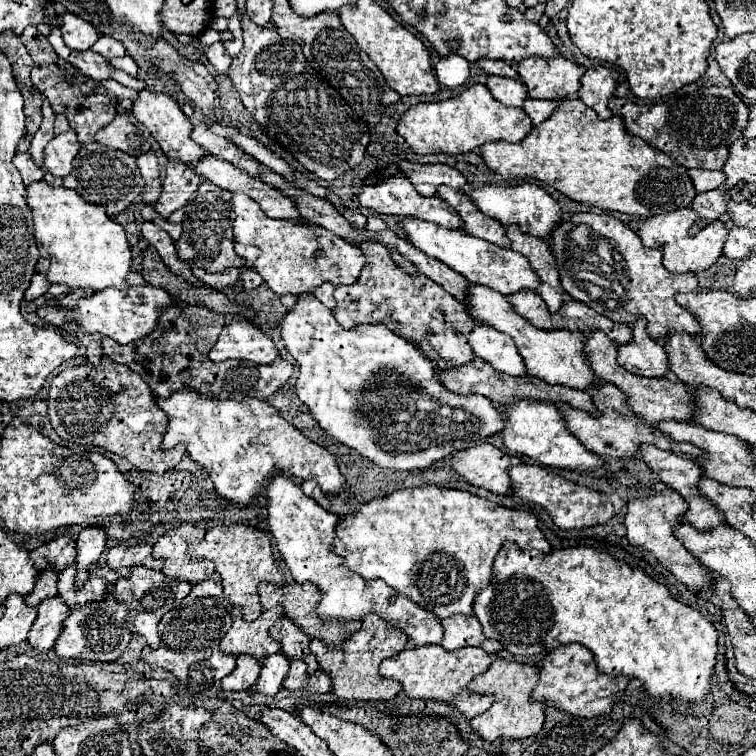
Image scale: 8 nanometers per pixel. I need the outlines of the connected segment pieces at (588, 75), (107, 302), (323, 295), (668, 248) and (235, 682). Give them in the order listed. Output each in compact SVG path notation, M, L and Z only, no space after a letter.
M593 66L587 68L581 76L581 88L577 92L579 100L585 102L585 106L593 108L601 120L609 118L609 106L607 100L613 96L613 90L617 86L617 72L609 70L605 66Z
M149 284L141 288L125 288L125 290L115 290L115 288L105 288L101 292L95 292L91 298L81 298L79 300L79 310L83 310L83 322L93 324L93 326L83 326L87 332L99 332L103 336L113 338L119 344L129 344L139 338L145 338L149 332L155 330L157 318L161 316L161 310L169 308L173 304L171 296L163 288L153 288Z
M325 282L325 284L321 284L315 292L313 292L313 296L317 298L317 300L321 300L327 308L335 308L335 298L333 298L333 290L335 290L335 286L333 284L329 284L329 282Z
M679 208L679 210L659 214L659 216L645 220L645 224L639 228L639 238L645 246L663 250L663 266L669 272L673 272L673 274L685 274L685 272L697 274L697 272L711 268L717 262L717 258L723 252L727 230L725 230L723 222L715 220L713 224L701 228L695 236L689 236L689 228L693 226L693 222L695 222L695 212L691 208Z
M249 654L237 656L237 666L229 676L225 676L221 680L221 688L223 690L247 690L247 688L251 688L259 678L261 664L263 662L257 660L255 656L249 656Z

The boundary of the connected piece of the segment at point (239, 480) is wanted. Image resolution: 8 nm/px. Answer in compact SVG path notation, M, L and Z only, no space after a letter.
M183 388L165 400L157 400L157 404L167 414L167 430L161 442L163 448L173 448L183 442L189 456L209 472L219 496L231 502L247 504L265 480L279 472L301 480L315 476L325 494L337 494L345 486L335 456L291 426L267 400L217 400L203 398L193 388Z

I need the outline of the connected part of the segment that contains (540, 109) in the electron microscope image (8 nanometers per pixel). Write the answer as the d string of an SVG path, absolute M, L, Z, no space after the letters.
M527 98L523 104L523 110L527 112L527 116L533 120L533 124L541 124L561 102L541 102L541 100L533 100Z

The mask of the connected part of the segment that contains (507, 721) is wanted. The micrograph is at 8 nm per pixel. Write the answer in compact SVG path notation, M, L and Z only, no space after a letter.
M497 658L487 672L475 676L473 682L469 684L469 690L487 692L487 694L495 696L493 706L487 712L483 712L481 716L475 716L471 720L471 728L489 742L517 740L517 738L529 738L529 736L537 734L543 728L543 720L545 720L545 704L531 700L531 690L535 688L537 680L539 680L539 666L519 664L517 660Z

